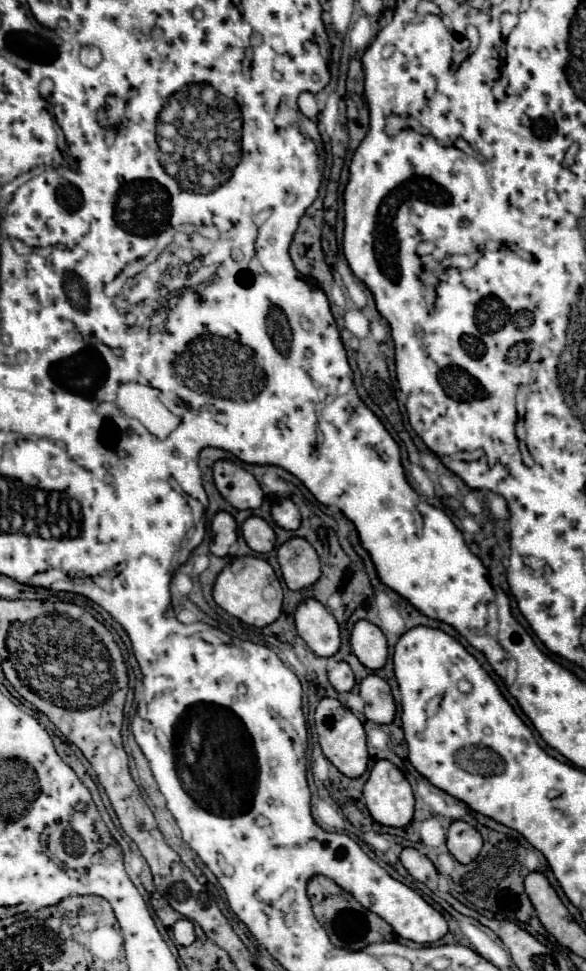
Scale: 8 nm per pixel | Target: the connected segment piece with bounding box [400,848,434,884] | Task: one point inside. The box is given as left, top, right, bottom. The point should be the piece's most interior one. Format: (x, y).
(415, 862)

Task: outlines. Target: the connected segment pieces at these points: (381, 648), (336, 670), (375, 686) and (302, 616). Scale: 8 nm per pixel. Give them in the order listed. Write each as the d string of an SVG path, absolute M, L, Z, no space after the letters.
M358 620L354 624L350 646L356 654L356 658L366 666L368 670L378 670L386 664L388 658L388 646L382 630L368 620Z
M336 662L336 664L332 664L332 668L328 670L328 680L330 680L330 684L334 686L336 692L346 694L346 692L350 692L352 686L354 686L352 668L350 668L346 662Z
M376 674L366 676L360 682L360 696L364 698L364 716L376 724L390 724L394 720L394 698L390 686Z
M314 598L296 608L296 630L308 648L318 656L334 656L340 648L340 630L334 616Z

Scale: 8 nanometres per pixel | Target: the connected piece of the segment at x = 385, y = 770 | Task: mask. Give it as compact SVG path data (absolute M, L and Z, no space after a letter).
M378 760L364 786L364 800L370 816L392 828L402 828L412 820L414 796L406 778L396 780L392 772L394 764L388 760Z

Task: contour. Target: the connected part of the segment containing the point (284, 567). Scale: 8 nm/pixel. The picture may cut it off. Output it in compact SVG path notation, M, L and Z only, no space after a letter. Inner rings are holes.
M290 538L284 542L278 548L278 564L290 590L308 588L320 578L318 554L304 538Z

